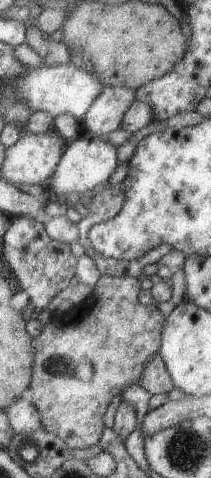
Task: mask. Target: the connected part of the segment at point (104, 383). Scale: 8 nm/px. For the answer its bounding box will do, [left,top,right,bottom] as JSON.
[27,276,165,451]

